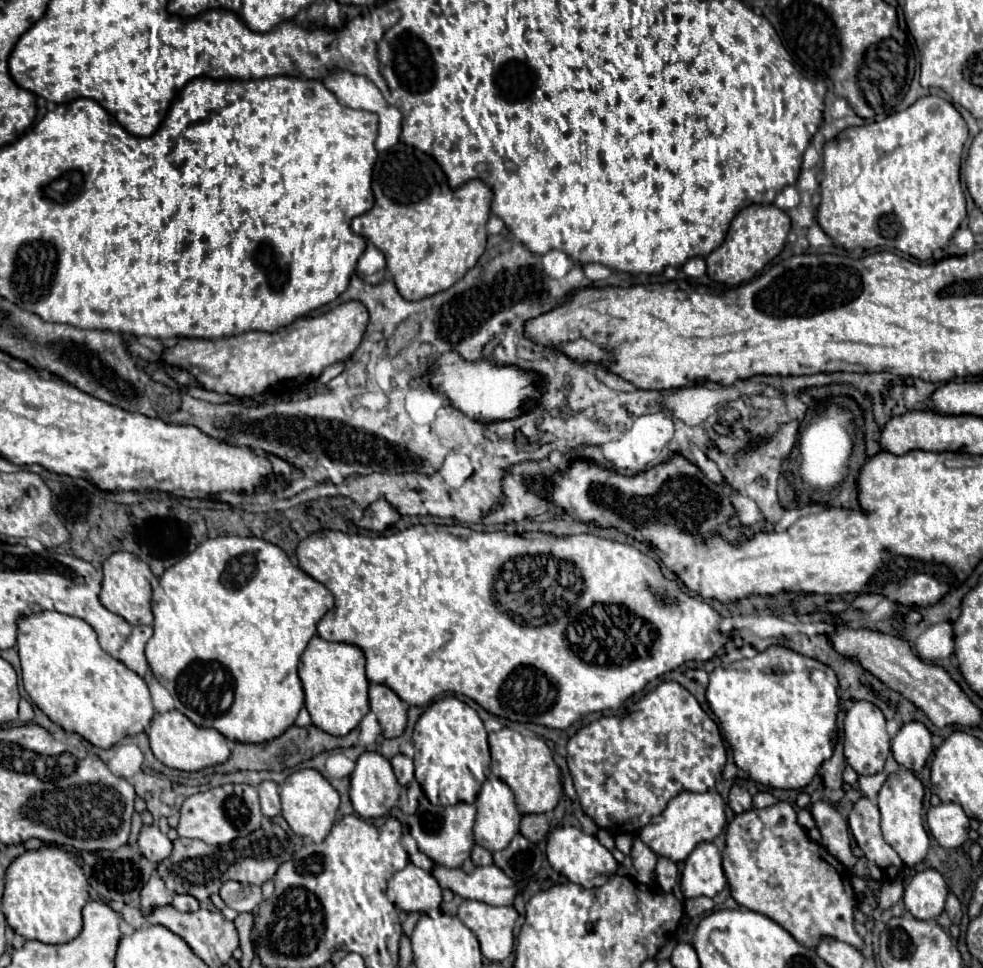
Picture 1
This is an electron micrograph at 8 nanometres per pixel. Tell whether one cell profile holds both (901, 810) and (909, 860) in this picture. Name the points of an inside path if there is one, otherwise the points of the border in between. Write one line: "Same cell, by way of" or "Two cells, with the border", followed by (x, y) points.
Same cell, by way of (901, 835)

